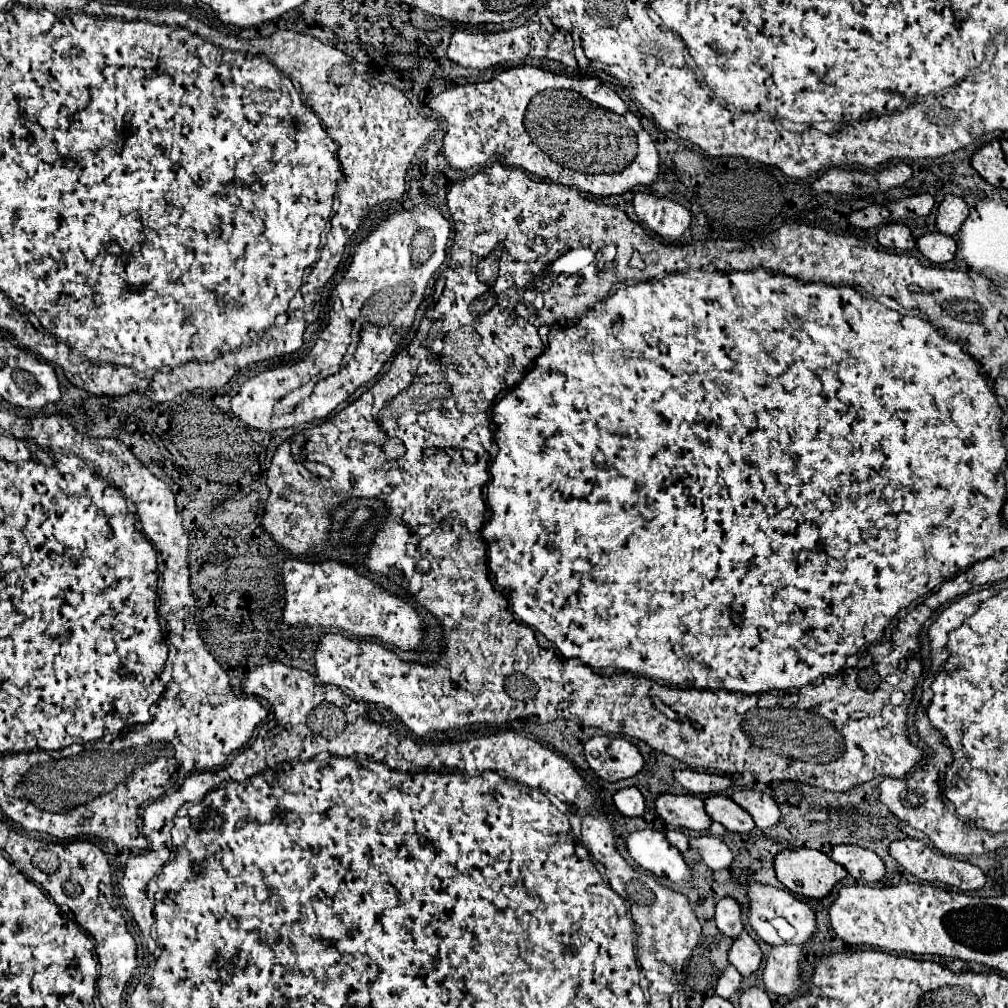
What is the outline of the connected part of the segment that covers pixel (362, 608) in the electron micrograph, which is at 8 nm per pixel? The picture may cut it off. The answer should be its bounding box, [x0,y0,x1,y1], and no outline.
[284,559,424,651]

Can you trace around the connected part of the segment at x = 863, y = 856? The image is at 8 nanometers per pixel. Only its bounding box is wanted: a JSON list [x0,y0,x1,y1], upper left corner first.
[830,845,884,881]

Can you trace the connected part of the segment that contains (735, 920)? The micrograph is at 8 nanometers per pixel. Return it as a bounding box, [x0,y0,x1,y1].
[714,897,742,937]

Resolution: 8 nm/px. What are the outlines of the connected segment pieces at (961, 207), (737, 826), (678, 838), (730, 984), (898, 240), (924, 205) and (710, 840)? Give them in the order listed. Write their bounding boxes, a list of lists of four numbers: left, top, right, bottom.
[[936,195,968,235],[704,795,754,833],[666,831,688,853],[716,965,742,999],[878,223,914,251],[916,195,934,215],[690,835,734,869]]

